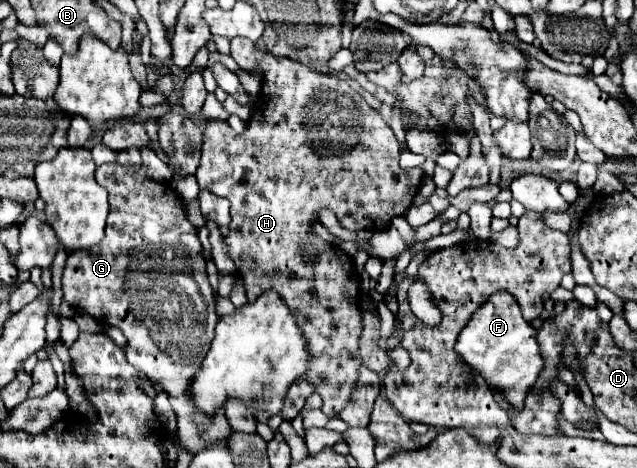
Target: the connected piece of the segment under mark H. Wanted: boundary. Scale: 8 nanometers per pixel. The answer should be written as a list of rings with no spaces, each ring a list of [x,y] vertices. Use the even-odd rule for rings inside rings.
[[[237,38],[237,40],[231,40],[231,56],[233,56],[233,60],[243,68],[243,70],[251,70],[251,68],[255,68],[255,66],[261,66],[263,68],[263,72],[261,72],[261,78],[263,78],[263,82],[261,82],[261,90],[255,98],[255,106],[253,106],[253,112],[251,112],[251,119],[249,120],[249,123],[247,124],[247,128],[243,134],[233,134],[233,130],[227,126],[227,122],[223,122],[223,120],[211,120],[209,124],[207,124],[207,128],[205,128],[205,132],[203,132],[203,154],[201,154],[201,166],[199,166],[199,170],[197,170],[197,182],[199,182],[199,186],[201,188],[207,188],[207,190],[211,190],[211,192],[215,192],[217,196],[223,196],[223,198],[227,198],[229,202],[231,203],[231,208],[230,208],[230,214],[231,214],[231,223],[229,226],[229,234],[227,237],[224,237],[224,242],[228,248],[228,253],[231,259],[239,266],[236,266],[237,273],[241,276],[242,280],[244,280],[244,287],[246,289],[247,293],[247,298],[253,297],[254,299],[257,299],[259,297],[259,294],[261,292],[265,292],[265,290],[275,290],[279,296],[281,296],[281,300],[287,304],[287,308],[291,310],[291,314],[293,314],[293,318],[295,318],[295,322],[299,324],[299,328],[303,330],[303,338],[305,338],[305,342],[307,342],[307,350],[309,350],[309,354],[311,354],[311,362],[309,362],[309,368],[307,368],[307,372],[289,388],[289,392],[287,392],[287,396],[285,396],[285,404],[283,404],[283,408],[281,408],[281,416],[283,416],[283,420],[293,420],[295,416],[299,416],[299,412],[301,412],[301,408],[303,408],[303,404],[305,404],[305,398],[307,396],[310,396],[312,393],[317,392],[317,394],[321,394],[321,398],[323,398],[323,412],[327,414],[327,416],[335,416],[337,412],[341,412],[345,406],[347,406],[347,402],[350,401],[351,394],[355,390],[353,382],[355,382],[355,378],[357,378],[357,368],[359,368],[359,346],[357,346],[357,342],[359,342],[359,336],[361,336],[361,330],[363,330],[363,314],[361,314],[361,292],[359,292],[359,278],[355,278],[355,266],[353,266],[353,260],[351,258],[347,258],[343,252],[339,252],[339,250],[335,250],[335,248],[331,248],[331,250],[321,250],[321,254],[317,254],[317,258],[315,260],[311,260],[311,256],[309,254],[303,254],[303,250],[301,250],[301,243],[306,243],[307,241],[311,240],[311,226],[317,222],[317,216],[319,216],[319,210],[323,210],[323,208],[329,208],[329,210],[333,210],[335,212],[335,216],[337,216],[337,220],[339,220],[339,224],[343,226],[343,228],[347,228],[347,230],[353,230],[353,232],[357,232],[357,230],[385,230],[385,228],[389,228],[389,224],[391,224],[391,218],[395,218],[395,216],[403,216],[407,210],[409,210],[409,206],[413,204],[413,198],[415,198],[415,194],[419,192],[419,186],[421,186],[421,178],[423,178],[423,172],[421,172],[421,168],[411,168],[411,170],[407,169],[402,169],[400,164],[399,164],[399,154],[401,154],[401,142],[397,140],[397,138],[393,138],[393,132],[389,130],[389,126],[381,120],[381,114],[379,112],[375,112],[365,100],[357,100],[357,98],[361,98],[361,96],[357,96],[357,92],[351,88],[351,84],[349,82],[343,82],[343,80],[337,80],[335,76],[325,76],[325,74],[317,74],[317,72],[313,72],[313,70],[309,70],[309,68],[305,68],[303,64],[299,64],[299,62],[295,62],[295,60],[289,60],[289,58],[275,58],[275,56],[269,56],[267,52],[263,52],[263,50],[257,50],[255,48],[255,44],[249,44],[249,40],[245,40],[245,38]],[[265,100],[273,100],[273,108],[269,108],[269,104],[265,104]],[[309,132],[324,132],[321,134],[321,145],[317,145],[317,147],[322,147],[322,148],[328,148],[330,147],[336,147],[336,148],[341,148],[341,149],[336,149],[336,148],[331,148],[330,151],[324,151],[323,149],[320,148],[320,150],[315,150],[315,154],[313,156],[307,156],[309,152],[313,152],[313,144],[309,142]],[[299,150],[303,150],[303,156],[297,156],[297,152]],[[248,262],[251,262],[252,265],[254,266],[259,266],[259,279],[255,279],[255,277],[250,277],[250,270],[252,270],[250,264]],[[345,276],[353,276],[353,284],[341,284],[341,280],[345,280]]]

